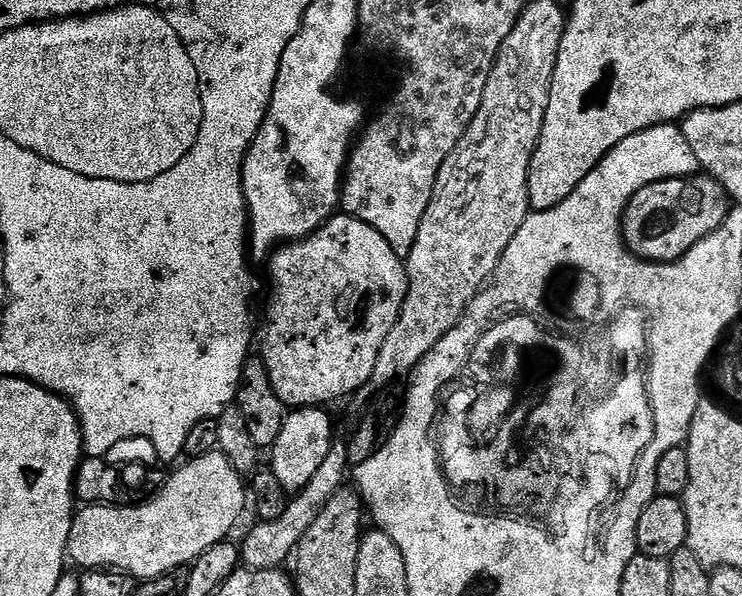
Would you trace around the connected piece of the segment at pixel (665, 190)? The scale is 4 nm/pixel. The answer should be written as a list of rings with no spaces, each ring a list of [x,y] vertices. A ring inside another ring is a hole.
[[[686,178],[652,182],[644,189],[635,189],[632,194],[629,200],[627,197],[622,208],[622,244],[625,249],[628,247],[634,254],[632,256],[640,262],[667,264],[673,260],[679,260],[703,236],[715,232],[725,223],[723,210],[714,201],[708,200],[707,194],[698,185],[691,184]]]

